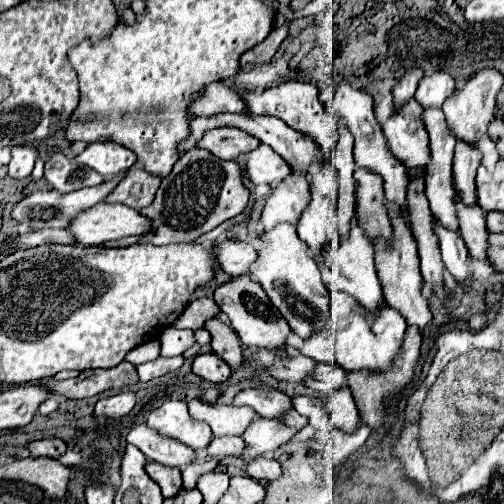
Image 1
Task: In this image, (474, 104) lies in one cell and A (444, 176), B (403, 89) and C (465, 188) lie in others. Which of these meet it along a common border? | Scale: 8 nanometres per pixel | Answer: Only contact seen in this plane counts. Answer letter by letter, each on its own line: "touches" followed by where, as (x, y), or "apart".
A: touches (448, 124)
B: apart
C: touches (466, 141)

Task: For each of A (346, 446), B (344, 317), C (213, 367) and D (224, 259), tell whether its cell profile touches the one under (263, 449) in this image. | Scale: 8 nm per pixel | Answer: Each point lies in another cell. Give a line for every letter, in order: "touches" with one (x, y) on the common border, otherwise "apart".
A: apart
B: apart
C: apart
D: apart

